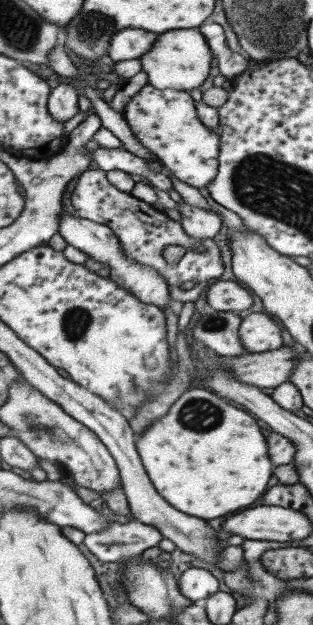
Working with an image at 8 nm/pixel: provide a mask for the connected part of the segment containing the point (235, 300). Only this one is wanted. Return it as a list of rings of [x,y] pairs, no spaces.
[[[219,280],[206,291],[206,302],[215,311],[240,312],[252,306],[253,295],[236,280]]]

